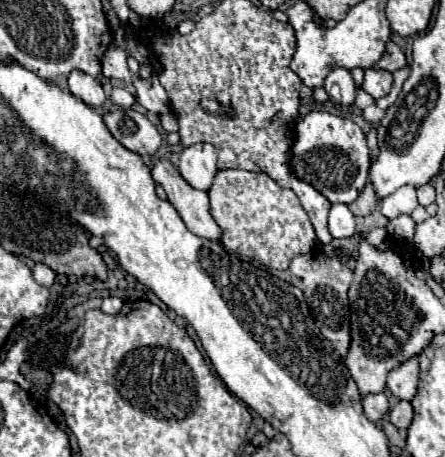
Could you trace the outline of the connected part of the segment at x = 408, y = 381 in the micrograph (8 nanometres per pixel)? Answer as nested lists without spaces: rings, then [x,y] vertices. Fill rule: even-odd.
[[[413,357],[389,373],[387,387],[395,397],[403,401],[411,401],[417,393],[417,381],[419,381],[419,365],[417,365],[417,357]]]

